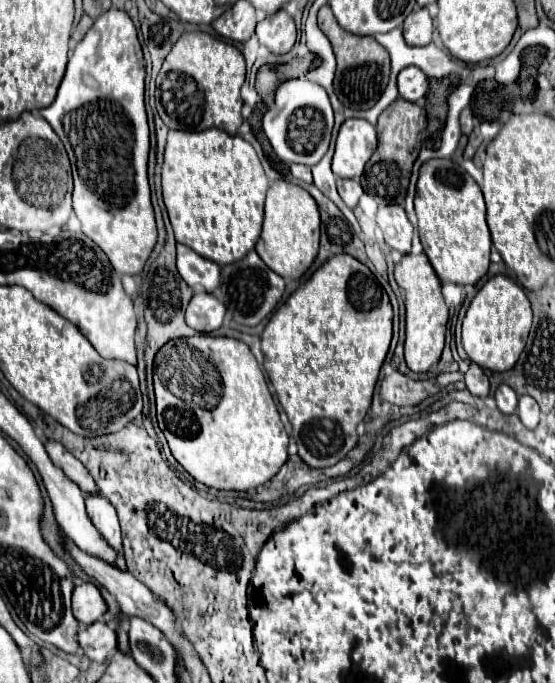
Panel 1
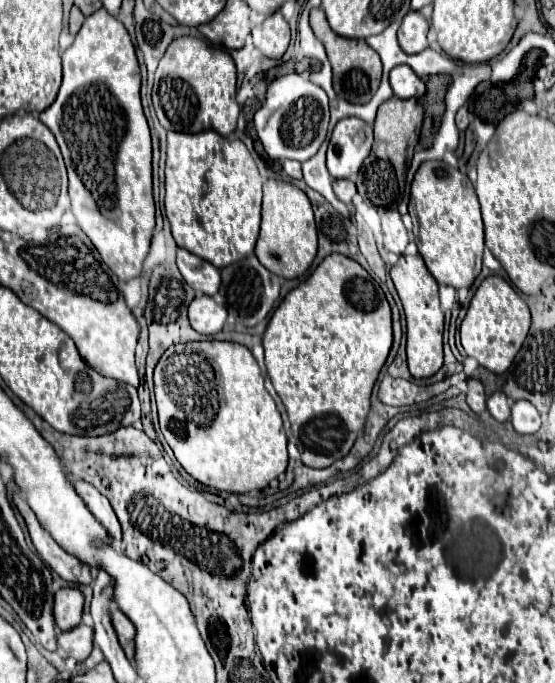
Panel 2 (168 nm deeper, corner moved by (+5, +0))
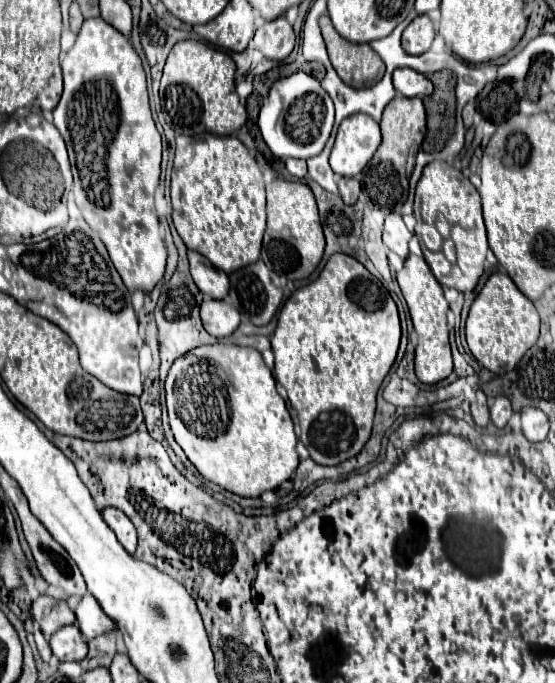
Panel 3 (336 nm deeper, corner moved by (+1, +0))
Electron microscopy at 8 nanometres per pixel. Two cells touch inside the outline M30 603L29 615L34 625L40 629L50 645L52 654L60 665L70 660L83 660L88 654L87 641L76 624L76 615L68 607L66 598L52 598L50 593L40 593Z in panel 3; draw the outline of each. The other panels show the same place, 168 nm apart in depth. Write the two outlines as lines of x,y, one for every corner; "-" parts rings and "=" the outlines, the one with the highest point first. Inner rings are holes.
50,593
40,594
44,596
38,596
38,598
34,596
30,603
29,615
46,639
49,639
62,626
76,624
76,615
68,607
66,598
60,597
62,600
58,600
58,598
46,596
=
77,624
62,626
47,641
52,654
60,660
58,663
60,665
70,663
70,660
78,662
88,654
87,641
82,638

